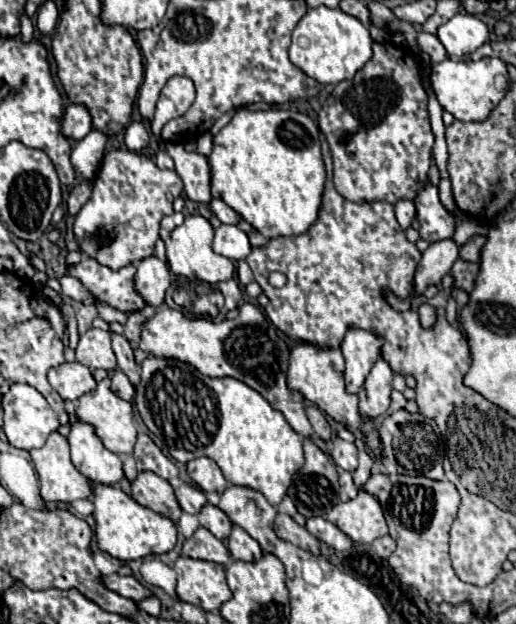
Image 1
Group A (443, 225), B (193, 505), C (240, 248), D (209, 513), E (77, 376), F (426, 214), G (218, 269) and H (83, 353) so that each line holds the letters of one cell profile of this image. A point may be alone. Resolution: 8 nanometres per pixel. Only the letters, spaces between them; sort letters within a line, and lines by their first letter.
A F
B
C
D
E
G
H

